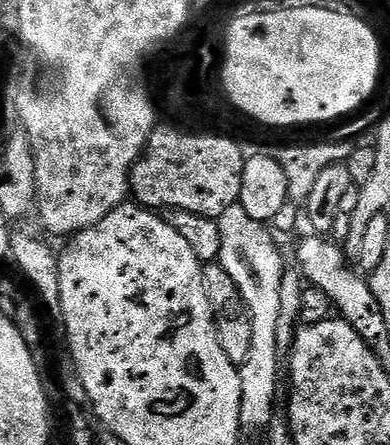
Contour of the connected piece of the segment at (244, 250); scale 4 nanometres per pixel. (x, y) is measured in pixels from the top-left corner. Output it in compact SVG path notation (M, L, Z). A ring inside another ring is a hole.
M240 204L226 209L226 212L217 219L217 223L220 231L220 251L217 262L239 286L239 292L242 293L243 300L246 301L253 326L250 354L248 354L240 374L242 407L248 407L248 411L264 411L264 407L274 409L278 377L268 371L256 372L261 368L270 367L275 361L278 361L276 347L278 316L281 308L281 285L288 265L284 263L284 257L274 241L275 234L271 228L250 217Z

